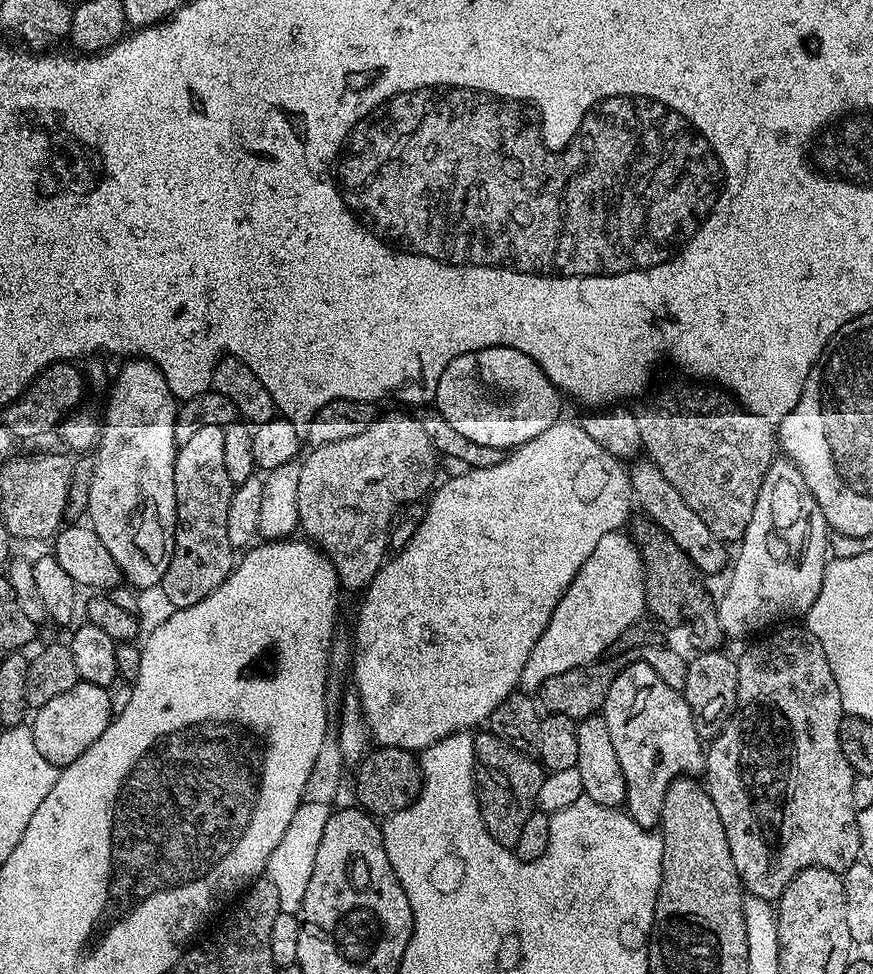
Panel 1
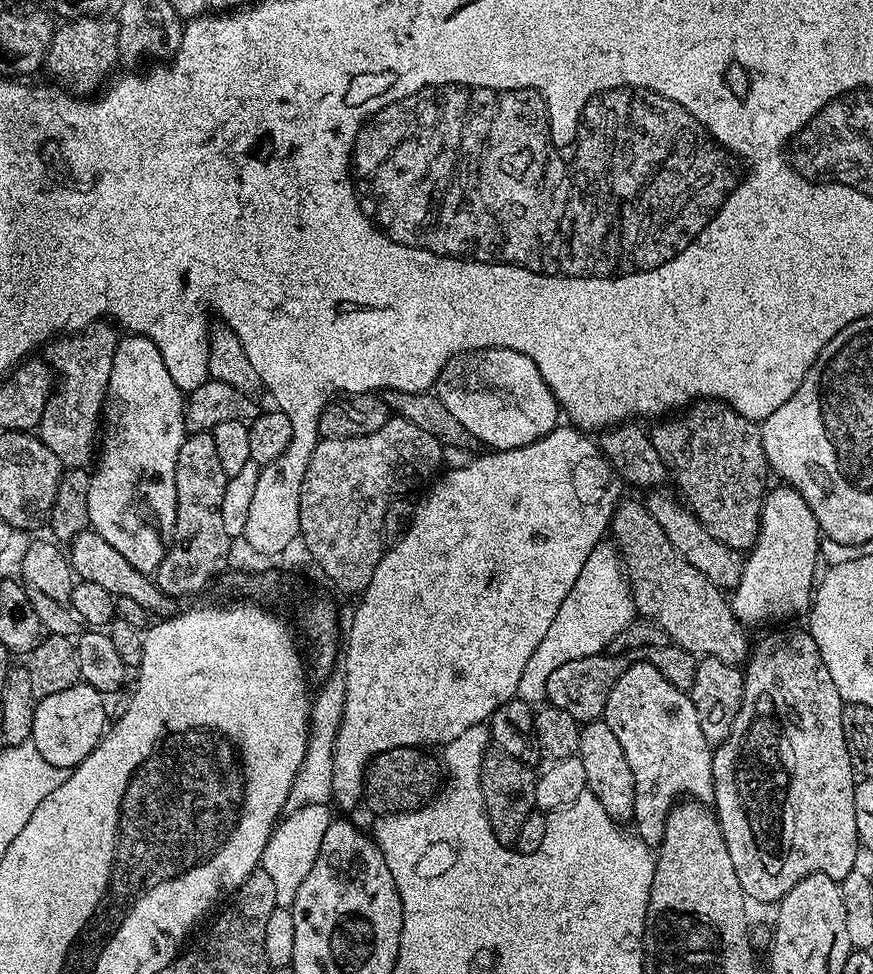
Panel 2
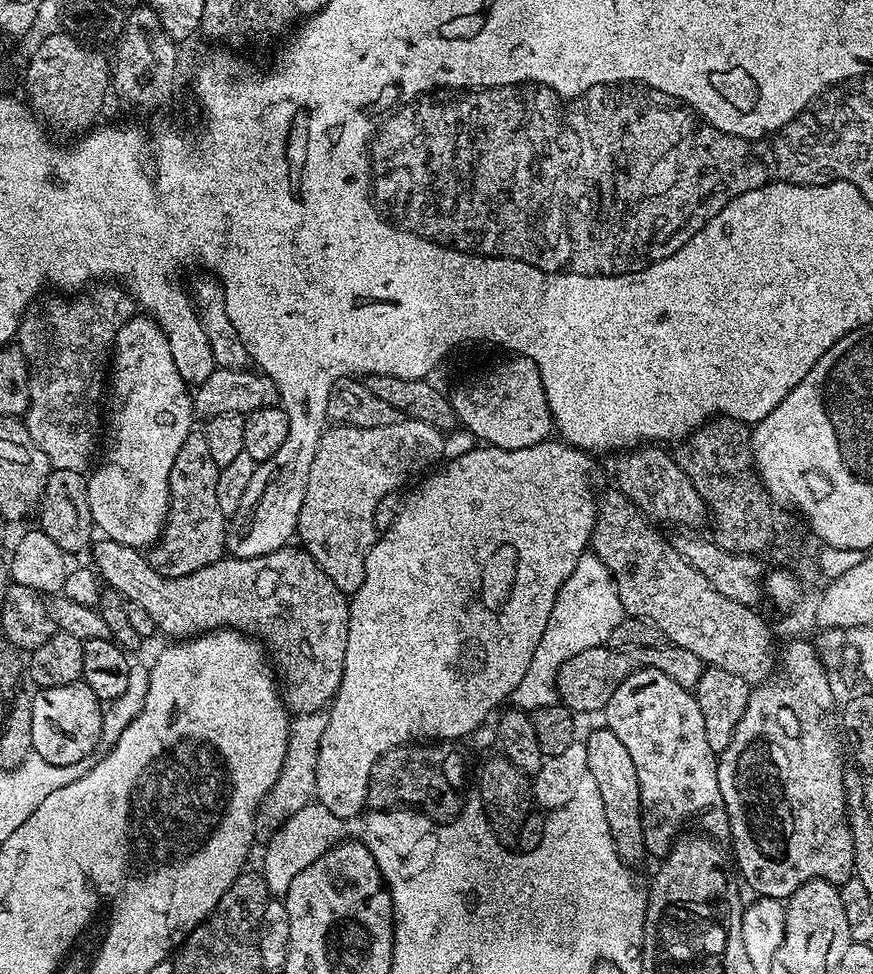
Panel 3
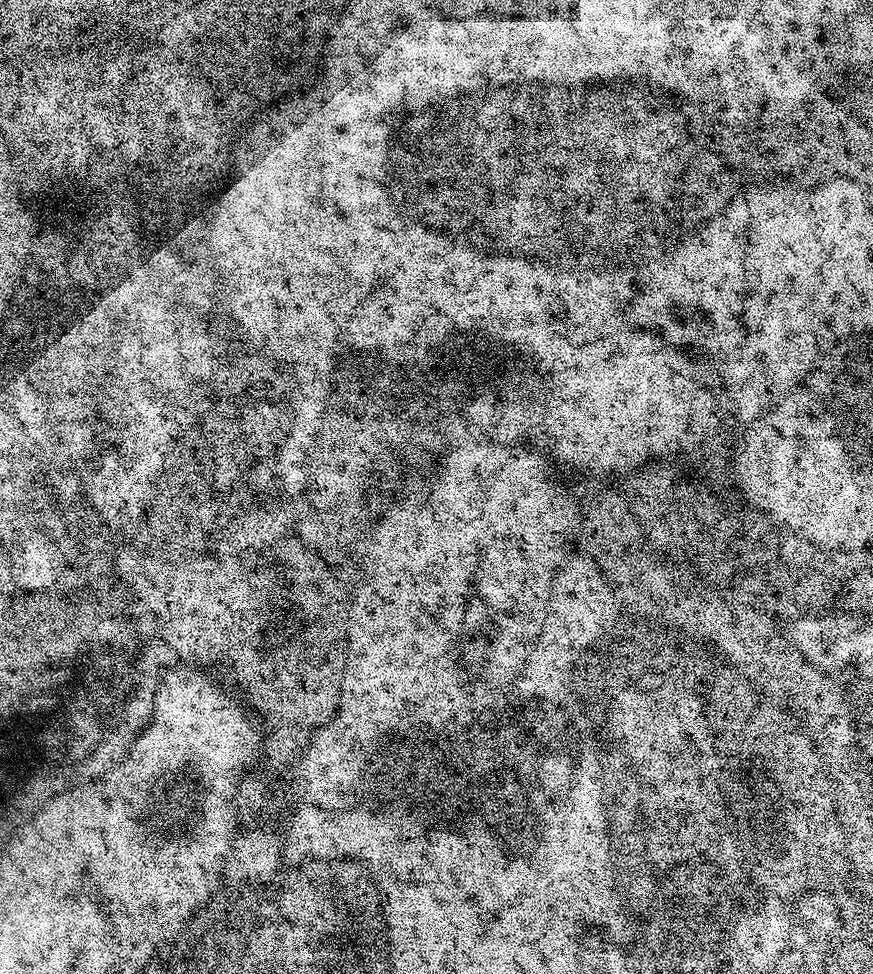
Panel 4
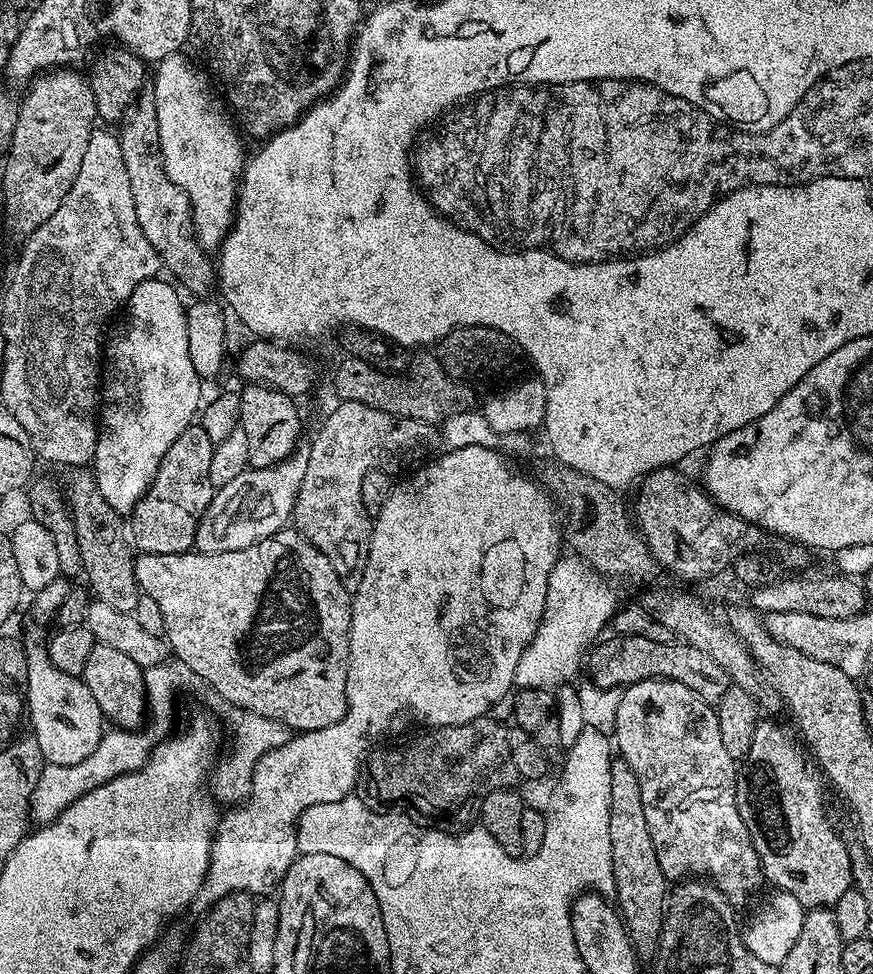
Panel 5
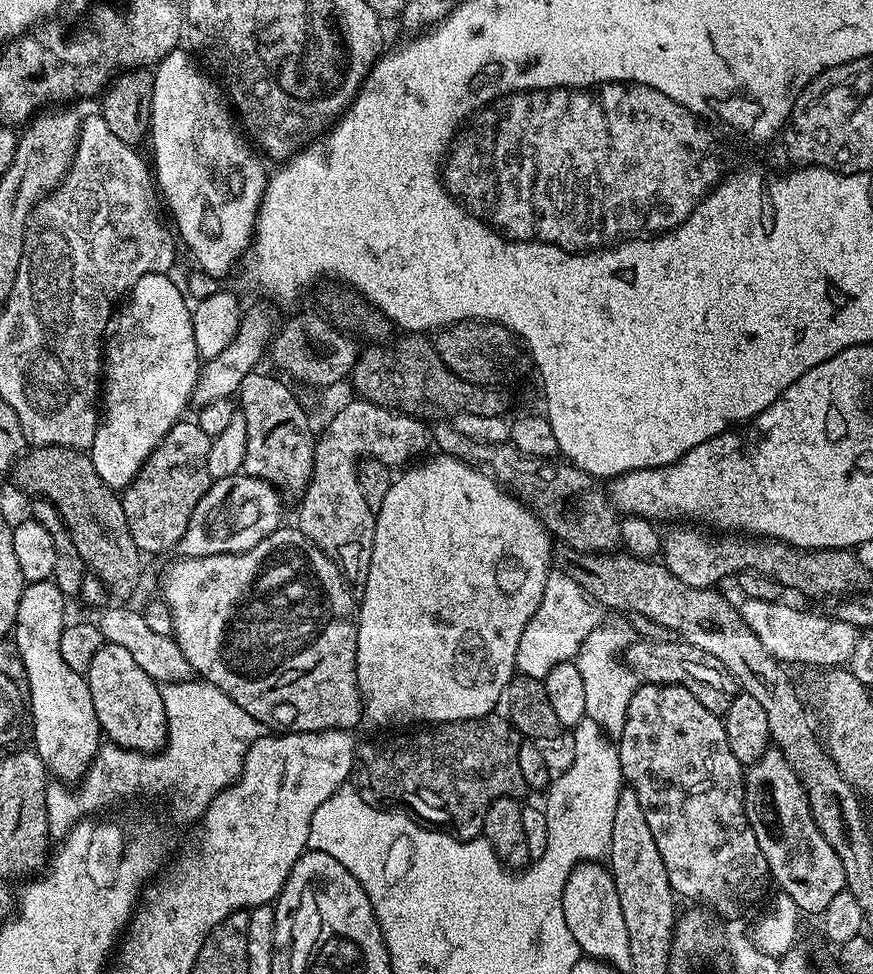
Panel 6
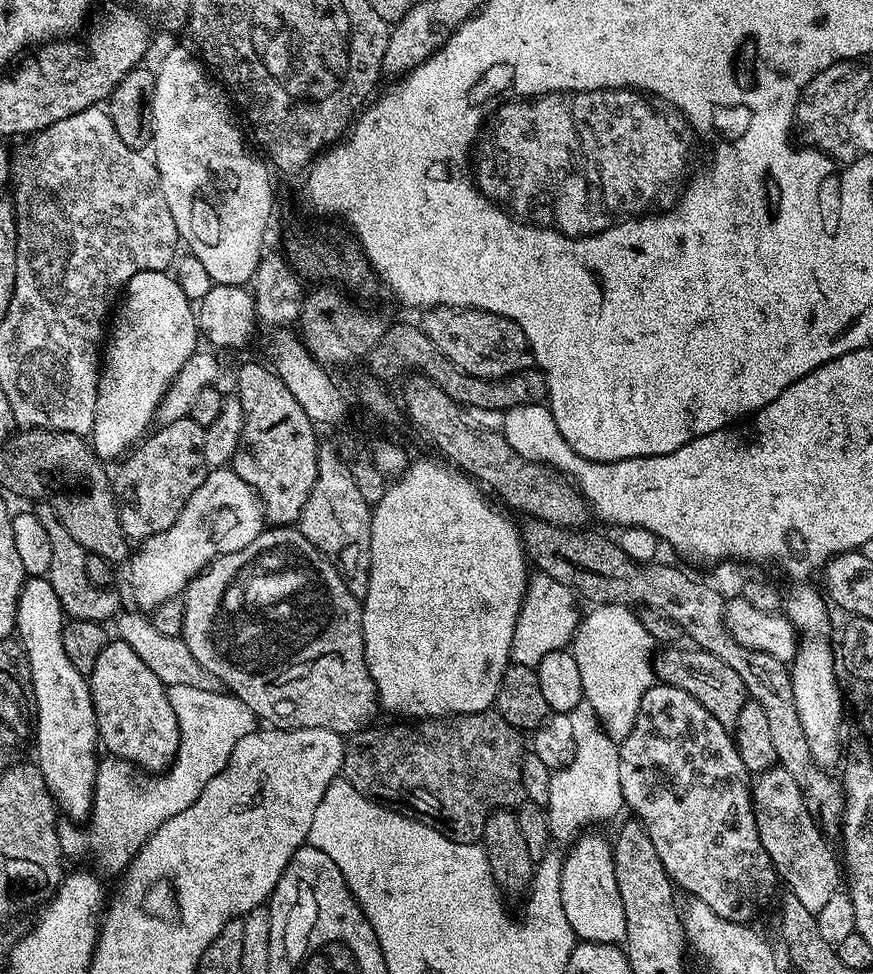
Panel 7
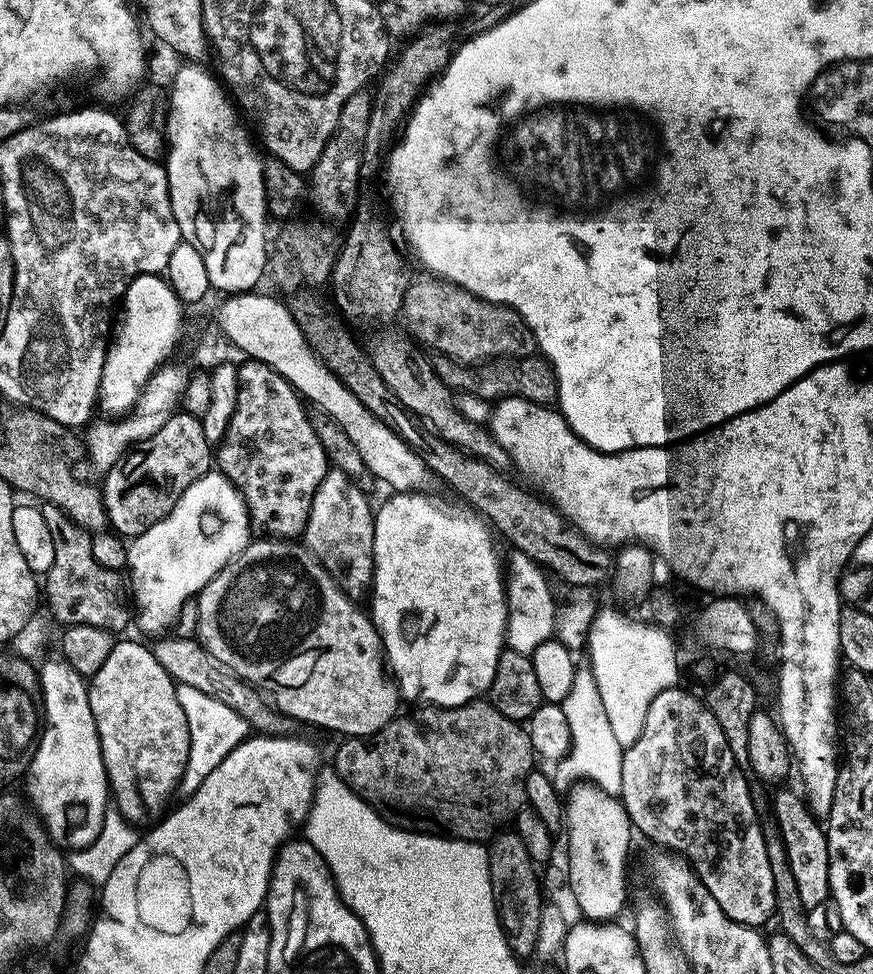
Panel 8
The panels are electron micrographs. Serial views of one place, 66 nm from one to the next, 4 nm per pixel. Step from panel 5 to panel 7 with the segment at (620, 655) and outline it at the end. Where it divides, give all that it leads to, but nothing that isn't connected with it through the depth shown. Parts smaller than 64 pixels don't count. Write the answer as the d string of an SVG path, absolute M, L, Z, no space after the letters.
M695 646L680 647L665 647L661 651L664 653L655 657L654 671L657 681L661 684L675 684L677 688L686 690L702 706L706 706L706 710L710 710L710 714L714 714L714 718L718 718L718 722L722 722L724 728L735 729L738 713L750 698L746 682L742 682L738 673L730 670L730 666L726 666L726 662L718 659L713 652L705 652L704 649Z

